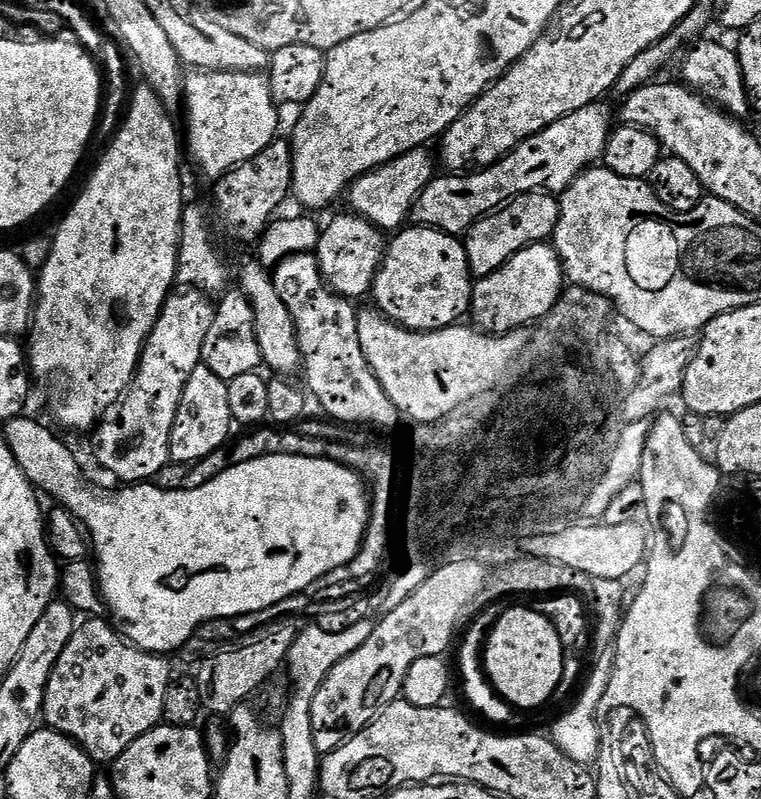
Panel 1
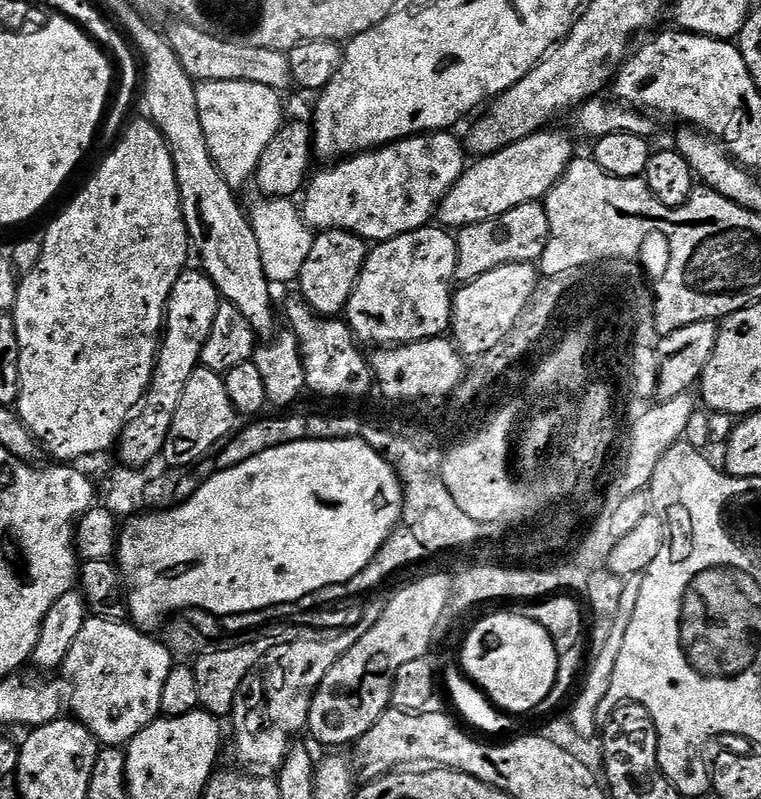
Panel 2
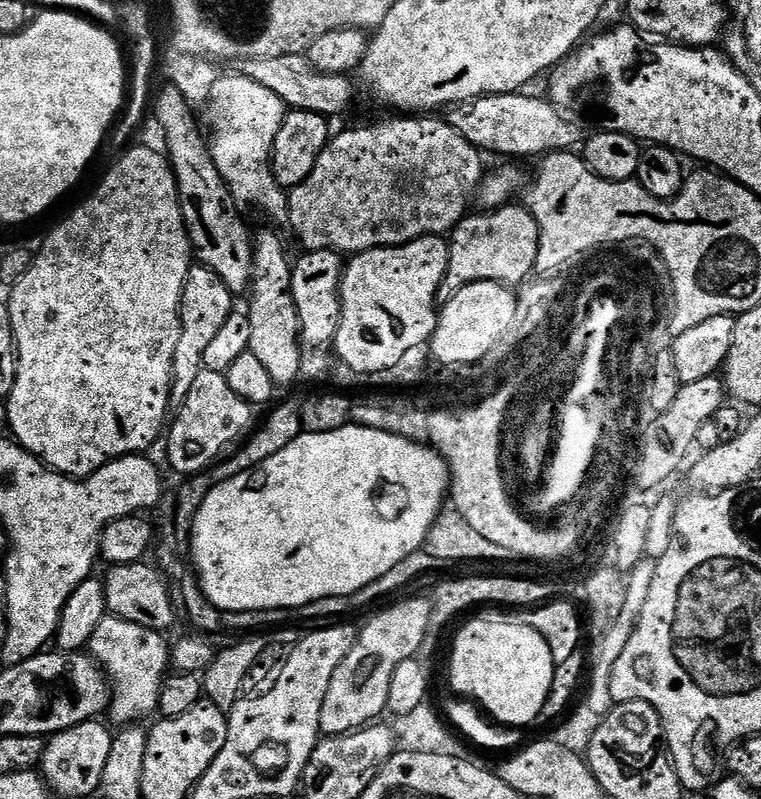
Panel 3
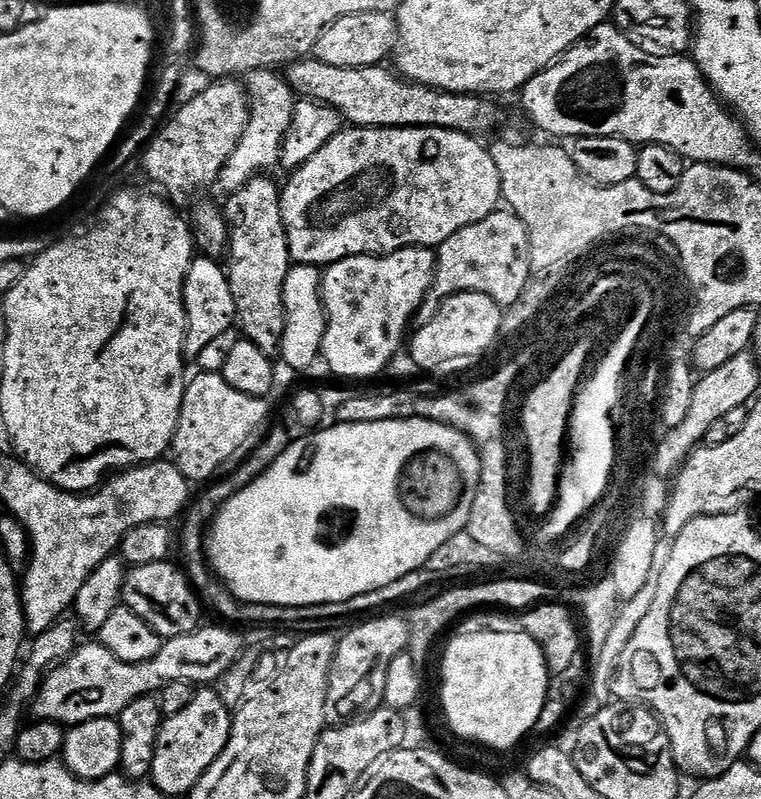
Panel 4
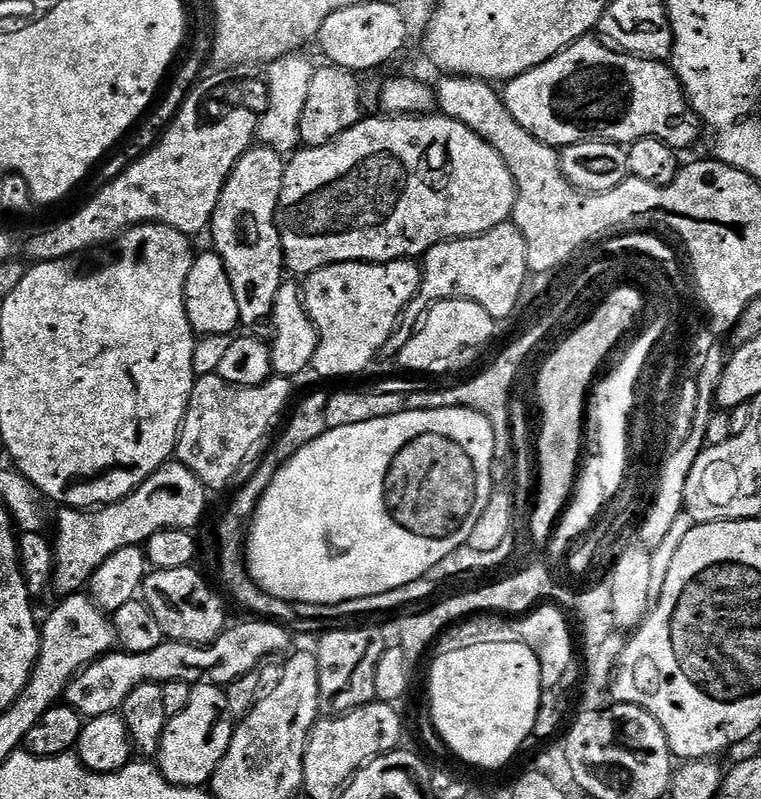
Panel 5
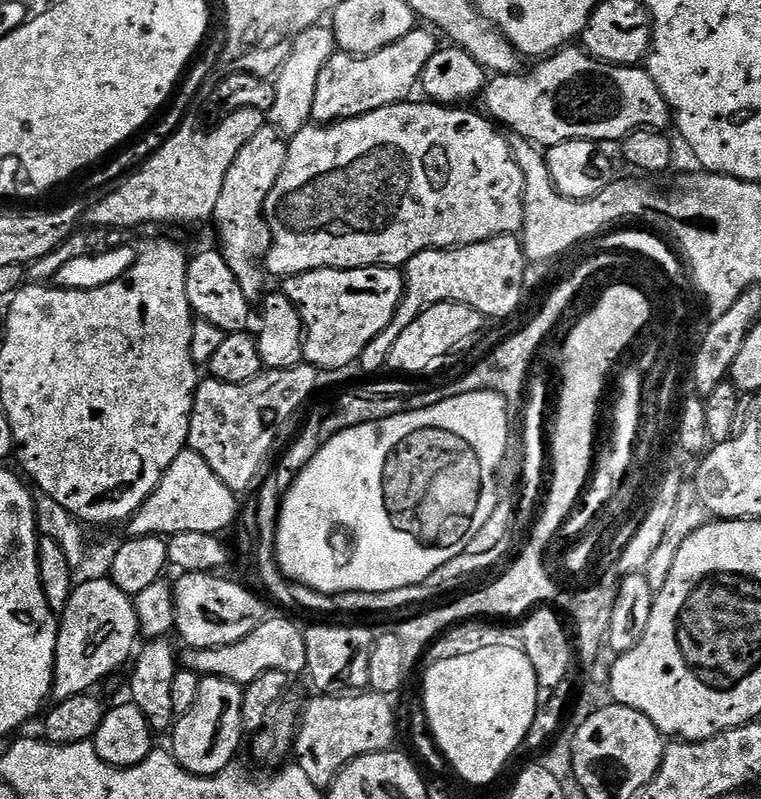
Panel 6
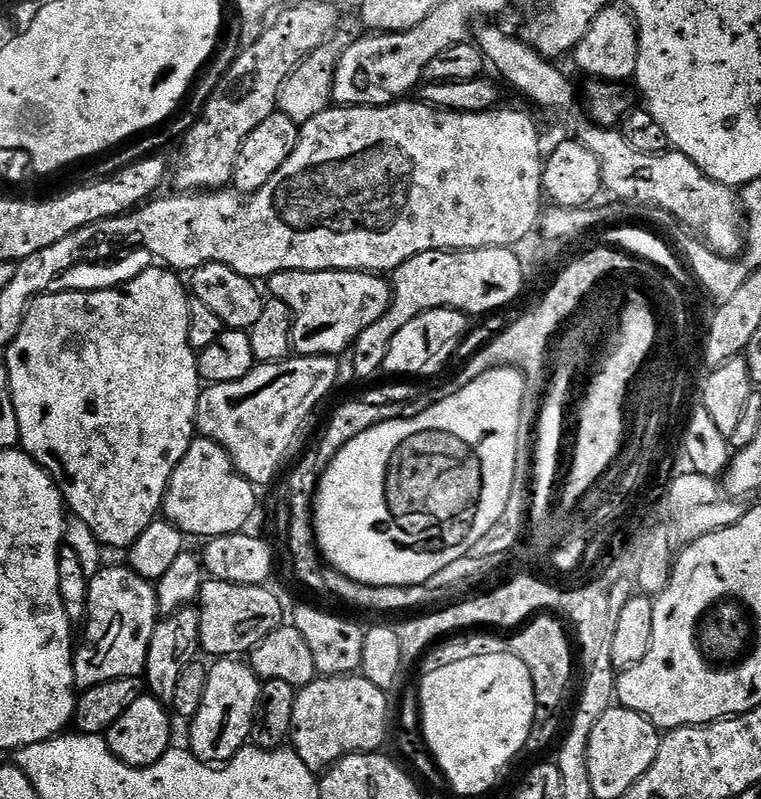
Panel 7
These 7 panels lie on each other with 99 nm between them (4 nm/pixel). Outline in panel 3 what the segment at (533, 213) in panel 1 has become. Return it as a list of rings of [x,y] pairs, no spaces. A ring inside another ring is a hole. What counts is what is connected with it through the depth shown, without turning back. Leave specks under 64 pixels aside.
[[[509,202],[502,208],[484,210],[475,216],[469,214],[452,229],[448,246],[448,269],[440,284],[440,296],[447,298],[466,285],[474,282],[498,282],[509,286],[519,286],[536,272],[538,258],[538,242],[540,231],[534,214],[523,203]]]

